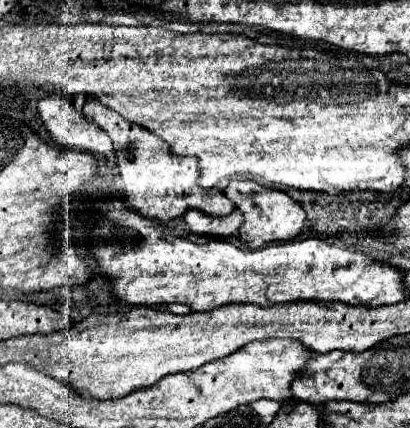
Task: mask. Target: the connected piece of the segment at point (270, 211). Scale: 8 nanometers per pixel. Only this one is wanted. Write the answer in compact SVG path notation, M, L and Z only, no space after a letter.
M291 196L265 206L245 202L239 208L245 214L245 222L239 228L239 238L251 248L259 248L273 240L293 240L305 226L305 210Z

